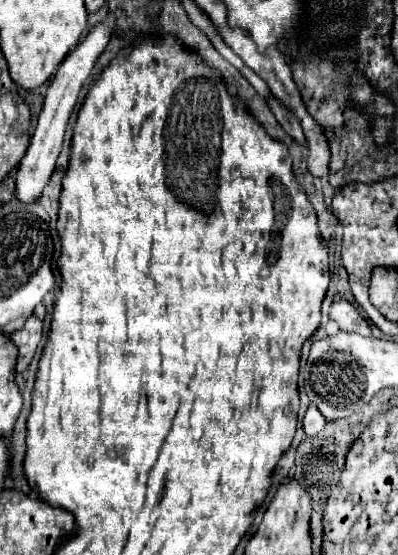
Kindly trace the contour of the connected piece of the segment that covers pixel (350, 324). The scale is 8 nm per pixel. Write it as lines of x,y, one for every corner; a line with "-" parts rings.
338,300
332,304
330,308
330,318
338,322
338,326
346,332
356,332
362,336
370,334
370,326
368,322
362,318
362,314
358,310
354,310
354,306
346,300

